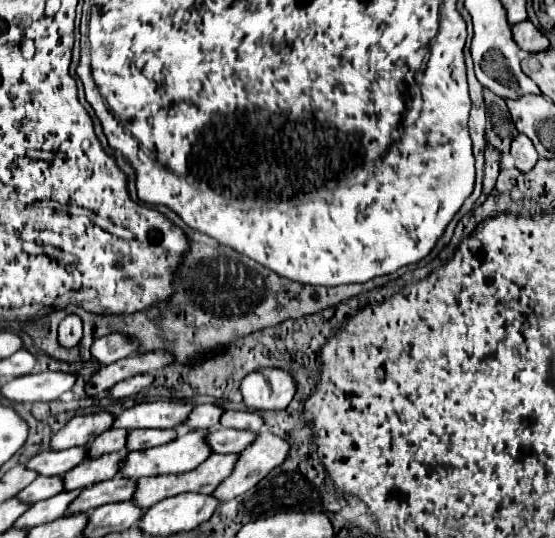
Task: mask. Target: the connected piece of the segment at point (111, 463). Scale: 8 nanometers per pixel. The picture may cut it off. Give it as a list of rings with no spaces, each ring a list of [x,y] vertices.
[[[113,452],[113,454],[103,454],[99,458],[89,458],[75,466],[73,470],[63,474],[65,490],[73,488],[83,488],[83,486],[93,486],[101,480],[115,478],[119,474],[119,460],[123,460],[127,452]]]

